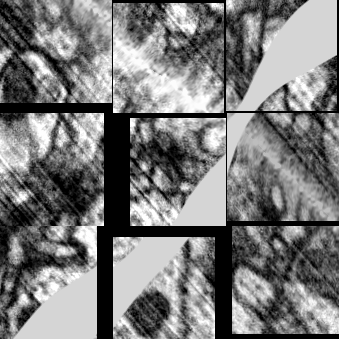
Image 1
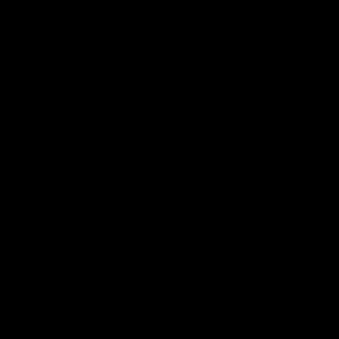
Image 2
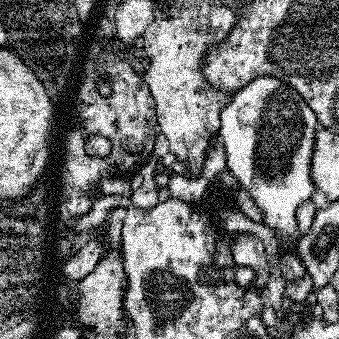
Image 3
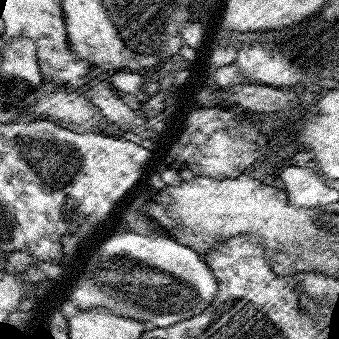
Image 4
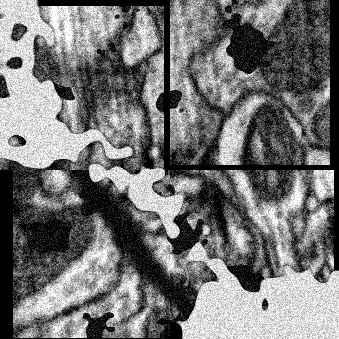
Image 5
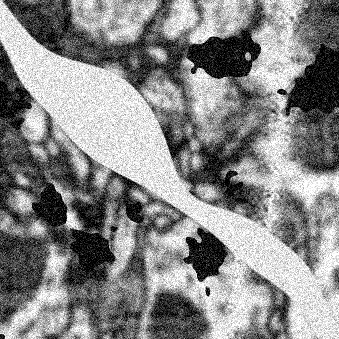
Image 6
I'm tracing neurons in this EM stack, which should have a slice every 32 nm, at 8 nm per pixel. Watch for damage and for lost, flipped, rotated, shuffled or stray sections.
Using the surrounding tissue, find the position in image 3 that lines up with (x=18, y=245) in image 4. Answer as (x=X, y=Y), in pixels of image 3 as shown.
(x=259, y=323)

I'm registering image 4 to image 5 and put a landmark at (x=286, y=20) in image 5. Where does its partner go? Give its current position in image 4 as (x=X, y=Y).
(x=274, y=332)

